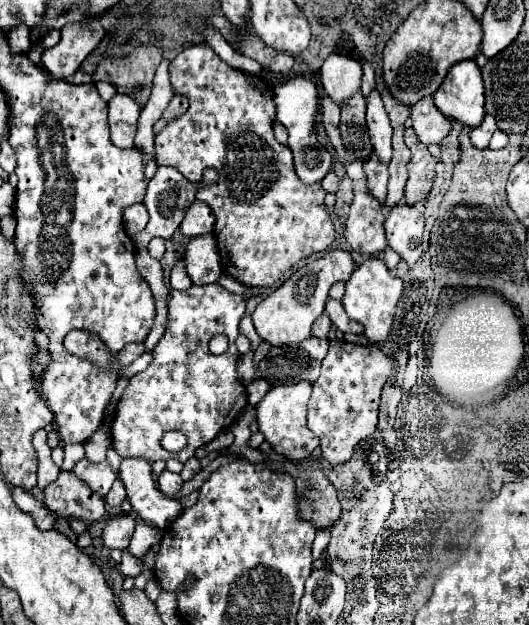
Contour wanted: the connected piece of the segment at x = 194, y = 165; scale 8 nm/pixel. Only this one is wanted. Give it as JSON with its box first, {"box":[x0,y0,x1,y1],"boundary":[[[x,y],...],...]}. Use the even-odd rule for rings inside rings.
{"box":[154,43,334,287],"boundary":[[[206,43],[192,45],[178,53],[176,65],[170,65],[170,85],[176,95],[184,95],[190,101],[190,107],[182,119],[174,119],[174,123],[168,123],[166,129],[156,135],[154,159],[158,165],[174,167],[192,183],[202,179],[206,167],[218,171],[218,181],[206,189],[198,189],[196,199],[208,203],[216,215],[214,235],[220,249],[222,271],[244,285],[270,287],[300,259],[326,251],[334,241],[334,225],[324,205],[326,191],[320,183],[302,183],[294,173],[290,149],[274,139],[272,123],[276,119],[276,103],[272,101],[272,87],[258,75],[230,67]]]}

